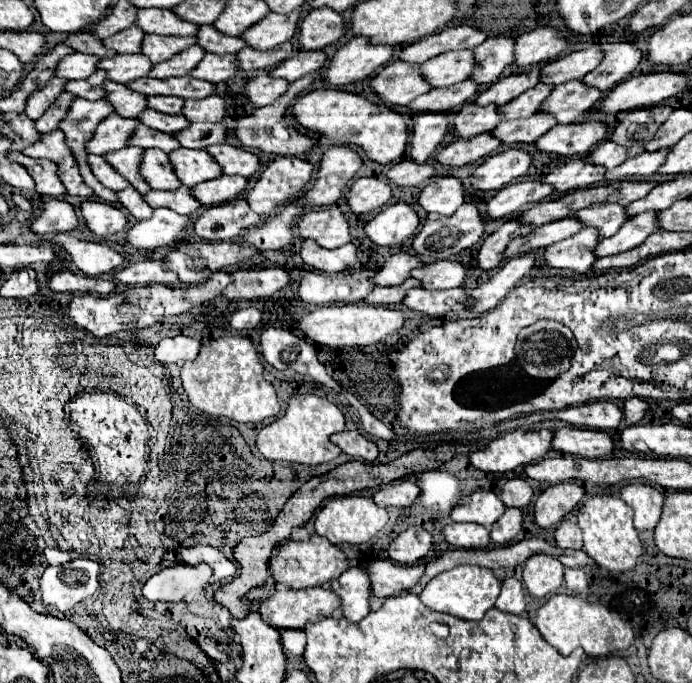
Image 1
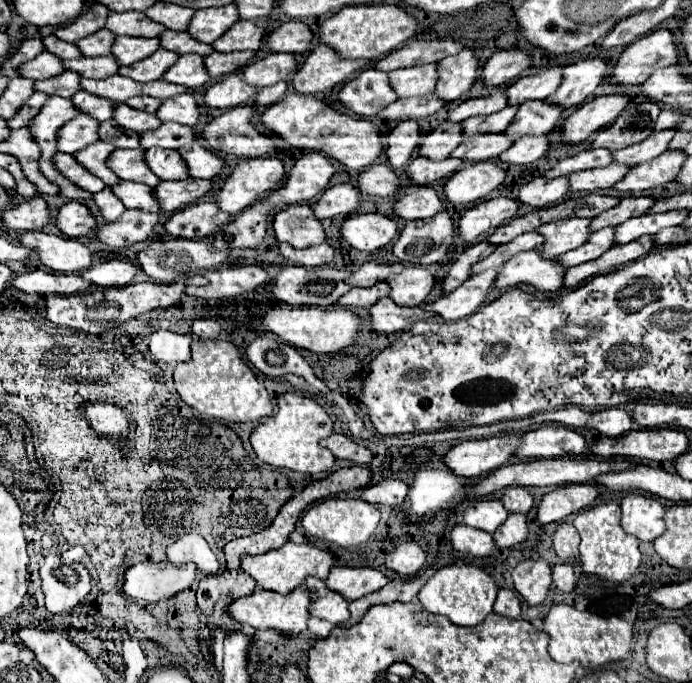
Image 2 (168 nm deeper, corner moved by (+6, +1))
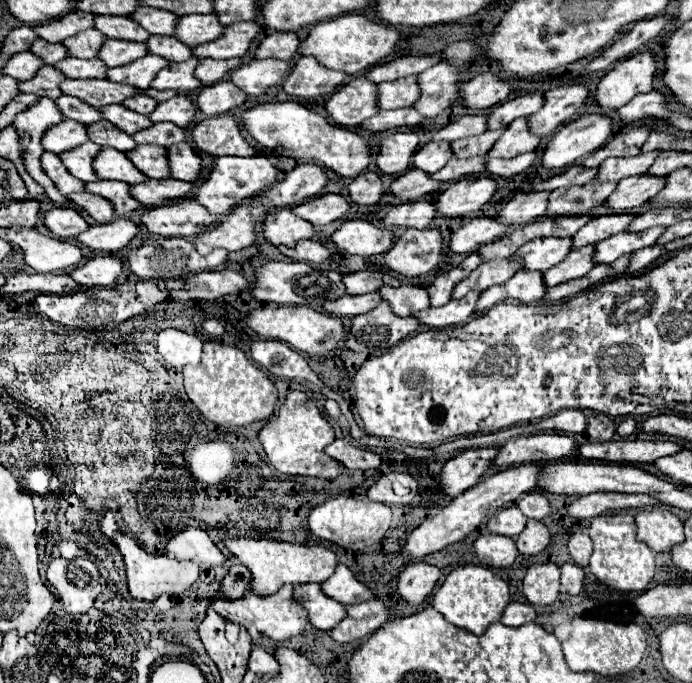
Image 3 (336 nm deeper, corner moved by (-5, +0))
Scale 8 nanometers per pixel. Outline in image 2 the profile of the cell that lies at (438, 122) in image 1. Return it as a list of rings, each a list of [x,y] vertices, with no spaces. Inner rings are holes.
[[[415,121],[397,123],[383,139],[389,165],[393,169],[403,169],[411,161],[411,155],[421,145],[421,137],[423,135],[419,133],[419,125]]]

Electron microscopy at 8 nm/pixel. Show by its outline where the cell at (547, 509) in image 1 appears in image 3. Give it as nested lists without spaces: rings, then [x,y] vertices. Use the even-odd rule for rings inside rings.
[[[592,492],[588,496],[580,496],[574,502],[568,504],[566,512],[568,516],[582,520],[600,516],[608,510],[622,510],[622,508],[640,508],[640,506],[652,506],[658,504],[656,498],[646,494],[616,494],[616,492]]]

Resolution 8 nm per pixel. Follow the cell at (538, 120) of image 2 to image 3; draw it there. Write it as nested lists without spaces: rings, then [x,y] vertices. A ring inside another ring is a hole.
[[[520,118],[508,126],[508,130],[492,146],[488,156],[500,156],[500,158],[518,156],[522,152],[536,150],[540,146],[540,142],[542,142],[542,136],[532,136],[528,132],[528,118]]]

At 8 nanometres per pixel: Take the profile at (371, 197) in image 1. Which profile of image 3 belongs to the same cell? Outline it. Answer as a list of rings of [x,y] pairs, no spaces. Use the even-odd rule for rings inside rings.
[[[324,194],[324,196],[306,200],[304,204],[298,204],[292,208],[292,212],[296,216],[312,222],[314,226],[322,226],[322,224],[330,224],[334,220],[340,220],[348,214],[348,210],[350,210],[350,202],[342,194]]]

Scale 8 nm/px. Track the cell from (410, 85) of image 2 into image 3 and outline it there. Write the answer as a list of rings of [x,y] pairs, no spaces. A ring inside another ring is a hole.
[[[408,76],[408,78],[402,78],[402,80],[394,80],[394,82],[384,82],[384,84],[378,86],[378,106],[380,106],[380,110],[394,110],[394,108],[412,106],[418,98],[420,98],[420,86],[416,84],[416,76]]]

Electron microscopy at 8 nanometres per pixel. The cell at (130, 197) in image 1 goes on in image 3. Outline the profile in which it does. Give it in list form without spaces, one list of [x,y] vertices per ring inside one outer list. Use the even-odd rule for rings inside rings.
[[[82,192],[82,194],[68,196],[68,200],[82,206],[98,224],[106,224],[106,222],[116,220],[116,212],[112,212],[112,204],[108,204],[108,200],[104,200],[102,196],[88,196]]]

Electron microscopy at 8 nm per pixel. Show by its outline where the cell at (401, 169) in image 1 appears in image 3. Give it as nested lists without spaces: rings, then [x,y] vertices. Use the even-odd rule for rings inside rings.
[[[368,170],[348,184],[346,194],[356,204],[376,204],[386,194],[386,186],[378,172]]]

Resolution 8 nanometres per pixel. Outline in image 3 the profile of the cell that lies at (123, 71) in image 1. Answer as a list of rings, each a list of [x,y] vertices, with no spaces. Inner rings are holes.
[[[64,58],[54,64],[58,70],[62,70],[68,78],[106,78],[108,66],[102,64],[98,58],[80,60],[80,58]]]

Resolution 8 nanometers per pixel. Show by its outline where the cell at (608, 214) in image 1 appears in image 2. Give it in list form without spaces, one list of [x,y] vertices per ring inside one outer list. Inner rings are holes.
[[[561,219],[561,223],[545,223],[545,225],[541,225],[537,229],[537,233],[543,235],[543,245],[537,247],[537,251],[541,253],[543,259],[555,259],[565,251],[577,249],[591,235],[589,223],[591,223],[591,219]]]

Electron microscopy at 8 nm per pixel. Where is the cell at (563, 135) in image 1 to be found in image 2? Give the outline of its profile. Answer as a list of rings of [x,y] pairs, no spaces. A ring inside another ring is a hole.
[[[537,135],[537,137],[519,137],[513,141],[513,145],[499,155],[501,163],[509,165],[529,165],[541,159],[549,149],[549,135]]]

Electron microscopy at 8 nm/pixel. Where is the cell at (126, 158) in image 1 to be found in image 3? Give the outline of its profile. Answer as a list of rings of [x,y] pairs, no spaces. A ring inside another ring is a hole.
[[[88,142],[88,144],[82,144],[78,148],[72,148],[68,152],[62,152],[60,158],[64,162],[64,166],[80,180],[88,182],[88,180],[98,180],[96,172],[92,172],[92,156],[96,156],[96,152],[100,150],[98,144],[94,142]]]

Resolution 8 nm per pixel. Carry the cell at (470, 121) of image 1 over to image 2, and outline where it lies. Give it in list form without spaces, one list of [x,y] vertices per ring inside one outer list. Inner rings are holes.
[[[443,121],[437,129],[423,135],[419,155],[431,161],[447,159],[449,153],[461,143],[461,139],[465,139],[465,135],[461,135],[461,125]]]

